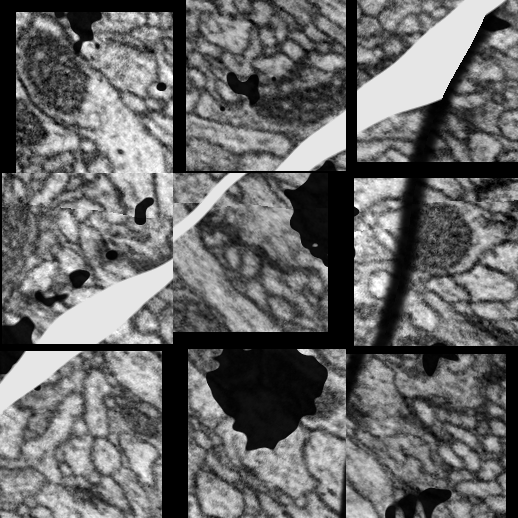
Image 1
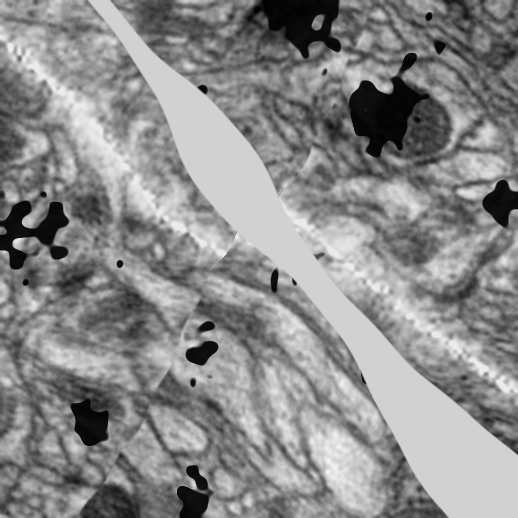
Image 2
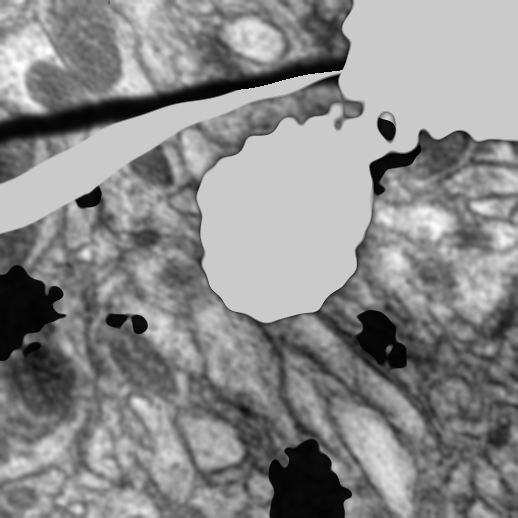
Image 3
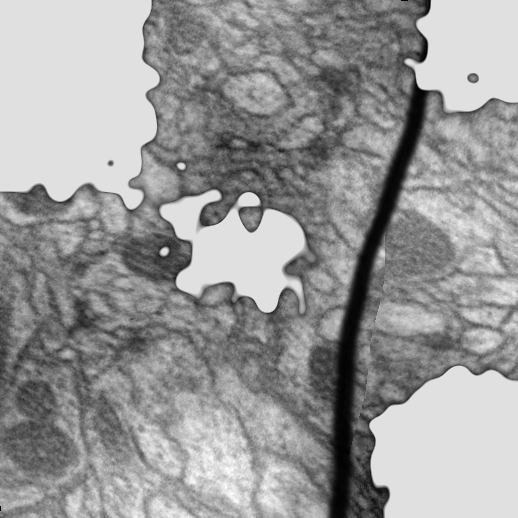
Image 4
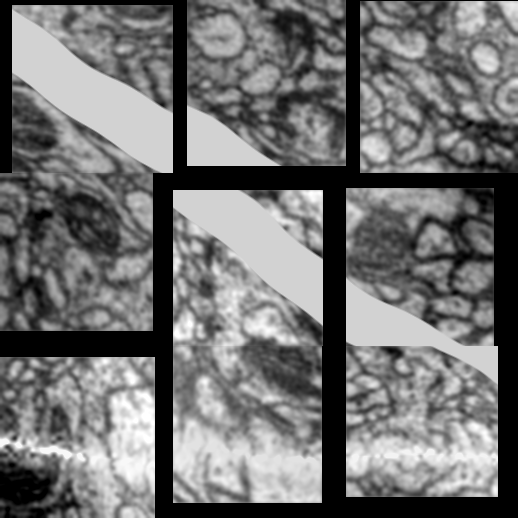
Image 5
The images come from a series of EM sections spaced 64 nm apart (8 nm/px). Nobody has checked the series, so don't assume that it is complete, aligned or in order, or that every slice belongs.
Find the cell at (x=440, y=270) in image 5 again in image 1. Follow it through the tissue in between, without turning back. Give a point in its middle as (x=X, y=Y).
(x=446, y=288)

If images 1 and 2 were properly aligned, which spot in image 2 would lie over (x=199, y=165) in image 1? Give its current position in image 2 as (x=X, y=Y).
(x=138, y=151)

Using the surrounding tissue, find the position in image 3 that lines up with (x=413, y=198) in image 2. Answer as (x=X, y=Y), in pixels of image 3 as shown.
(x=432, y=218)

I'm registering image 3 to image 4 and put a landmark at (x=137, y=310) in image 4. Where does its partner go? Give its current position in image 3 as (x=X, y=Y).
(x=136, y=214)

